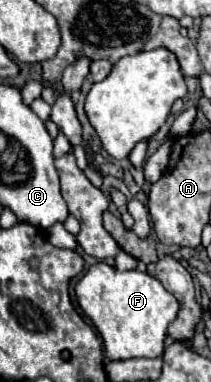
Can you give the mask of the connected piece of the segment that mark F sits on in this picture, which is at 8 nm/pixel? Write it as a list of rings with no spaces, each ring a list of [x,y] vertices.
[[[97,262],[75,284],[75,296],[83,314],[91,318],[101,334],[109,360],[157,358],[163,354],[167,326],[177,318],[179,302],[157,278],[139,270],[119,272],[105,262]]]

